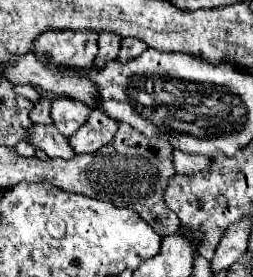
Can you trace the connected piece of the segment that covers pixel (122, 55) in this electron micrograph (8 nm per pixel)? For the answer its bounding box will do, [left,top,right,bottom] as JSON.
[118,38,146,62]

